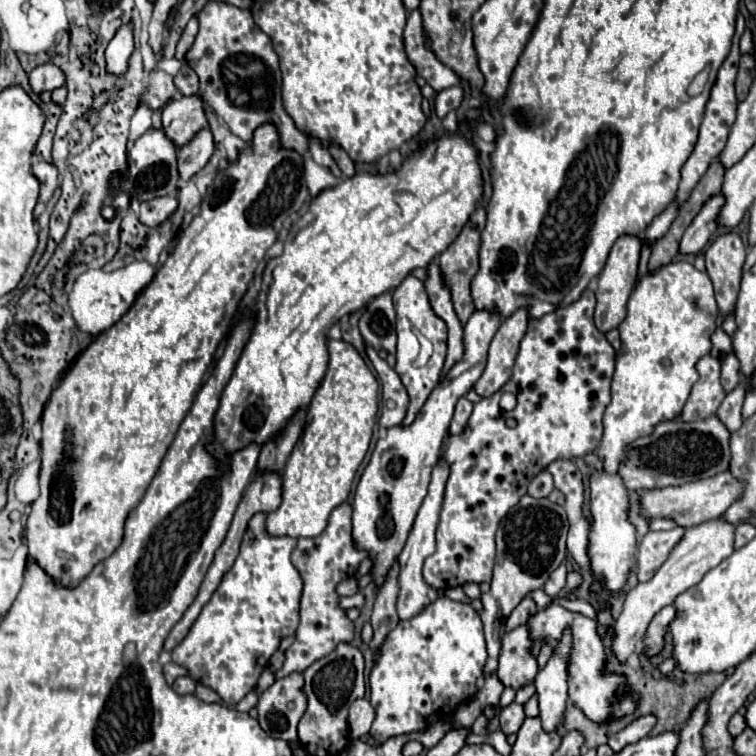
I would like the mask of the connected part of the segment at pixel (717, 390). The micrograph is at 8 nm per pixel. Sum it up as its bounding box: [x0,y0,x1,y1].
[678,356,726,422]

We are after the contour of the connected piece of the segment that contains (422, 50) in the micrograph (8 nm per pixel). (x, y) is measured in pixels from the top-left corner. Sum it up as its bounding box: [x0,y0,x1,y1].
[404,10,462,92]

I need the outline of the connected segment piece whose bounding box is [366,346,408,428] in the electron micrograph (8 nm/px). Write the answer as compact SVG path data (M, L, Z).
M366 346L366 354L372 362L372 366L378 372L378 378L382 382L382 414L380 414L380 426L392 428L398 426L404 420L406 408L408 408L408 394L404 384L400 382L400 376L388 366L386 360L378 356L378 352L372 346Z

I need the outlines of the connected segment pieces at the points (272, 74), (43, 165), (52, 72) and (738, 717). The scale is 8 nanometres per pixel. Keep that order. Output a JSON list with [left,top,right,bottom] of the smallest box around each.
[[186,2,308,152],[34,160,58,202],[30,62,66,94],[728,714,746,738]]

